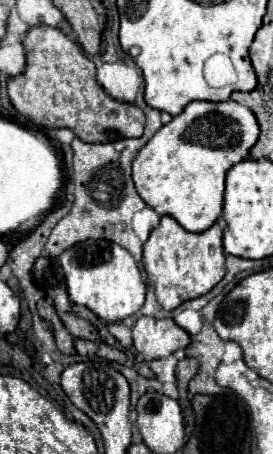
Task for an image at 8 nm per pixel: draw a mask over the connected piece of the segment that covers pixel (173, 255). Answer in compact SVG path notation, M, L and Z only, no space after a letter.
M163 216L159 226L151 232L143 244L143 266L147 282L153 288L159 304L165 310L175 310L185 300L207 294L225 276L225 252L223 252L223 230L225 220L219 218L205 232L187 232L171 216Z

